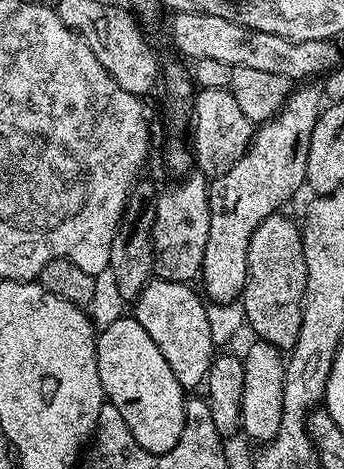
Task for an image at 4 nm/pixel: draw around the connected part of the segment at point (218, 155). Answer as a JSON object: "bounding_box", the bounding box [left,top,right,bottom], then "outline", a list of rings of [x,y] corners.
{"bounding_box":[191,88,255,178],"outline":[[[203,88],[194,95],[191,115],[193,140],[191,149],[198,173],[212,178],[221,176],[249,149],[253,140],[255,125],[239,110],[239,102],[230,94],[228,88]]]}

